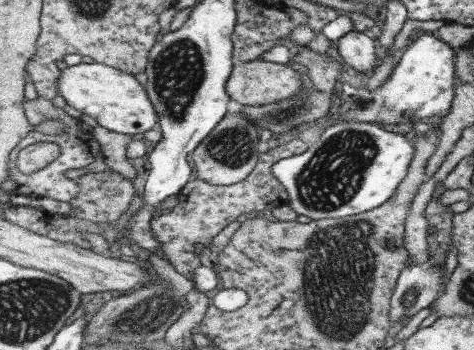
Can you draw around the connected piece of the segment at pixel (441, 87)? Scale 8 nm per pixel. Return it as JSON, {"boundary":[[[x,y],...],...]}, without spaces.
{"boundary":[[[424,34],[401,51],[392,74],[373,91],[344,84],[342,102],[334,103],[332,120],[379,123],[386,126],[416,121],[442,122],[451,115],[456,99],[454,59],[457,59],[457,52],[450,43]]]}

